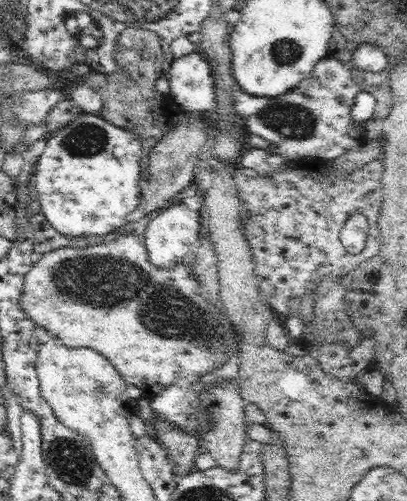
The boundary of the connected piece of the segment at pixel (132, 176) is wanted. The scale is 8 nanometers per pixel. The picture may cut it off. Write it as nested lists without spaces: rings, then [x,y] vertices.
[[[84,112],[46,141],[34,173],[48,222],[58,232],[72,236],[104,236],[124,226],[126,216],[142,201],[138,133],[114,126],[99,114]]]

